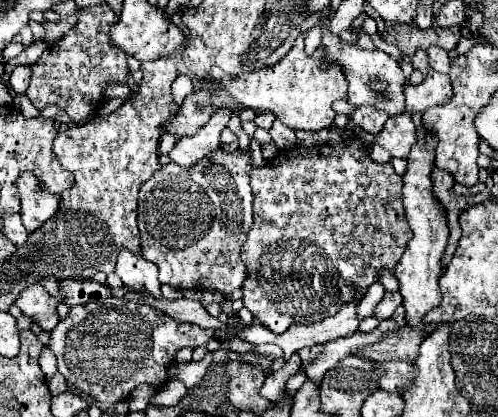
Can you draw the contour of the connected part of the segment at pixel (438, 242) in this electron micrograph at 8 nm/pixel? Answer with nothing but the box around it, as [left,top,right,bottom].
[396,135,448,329]

